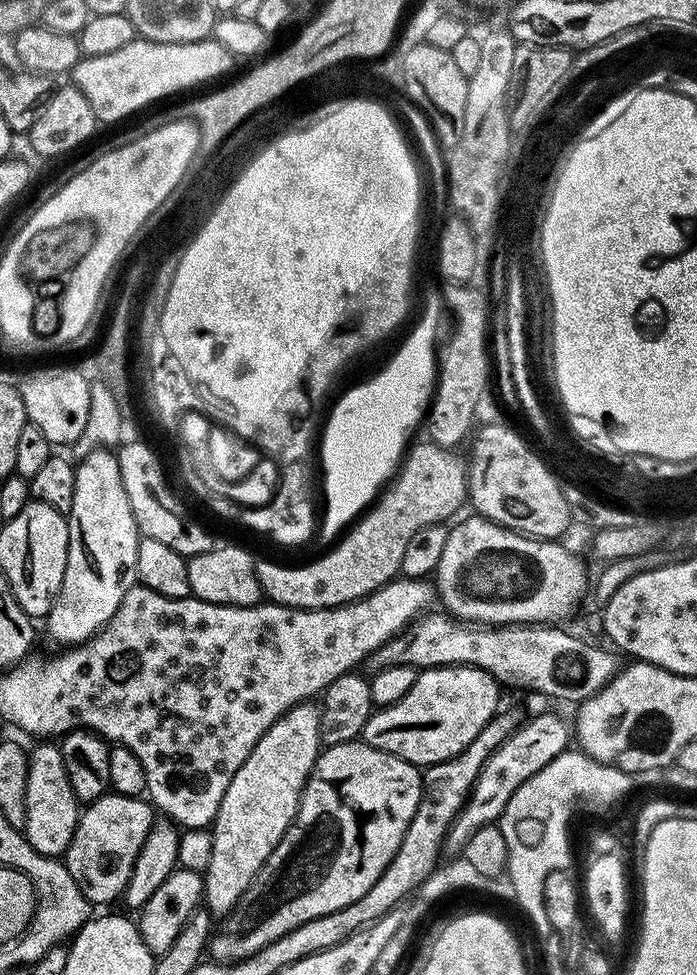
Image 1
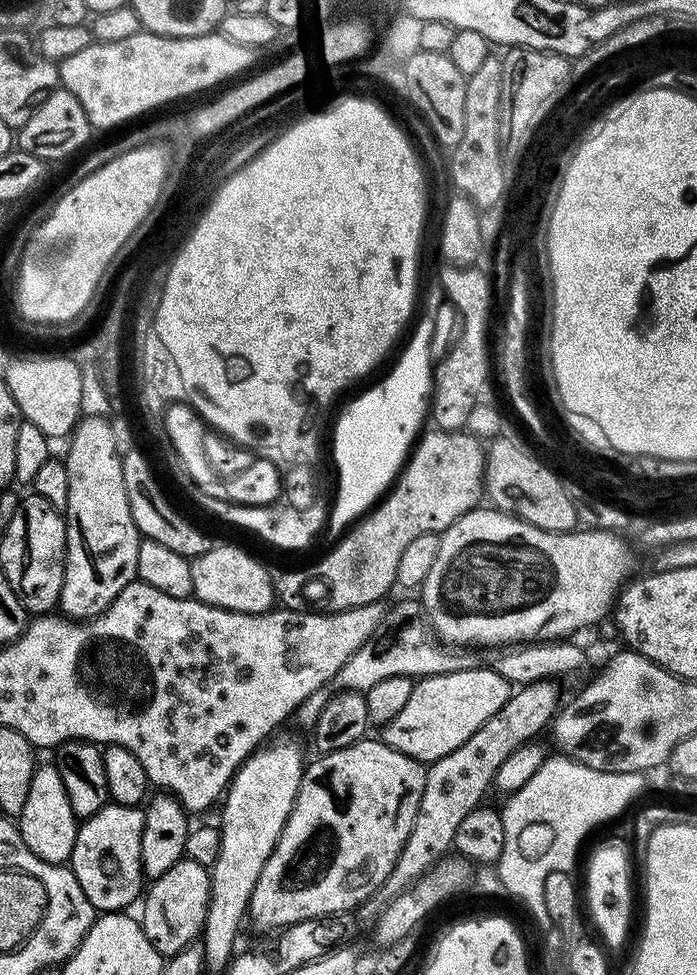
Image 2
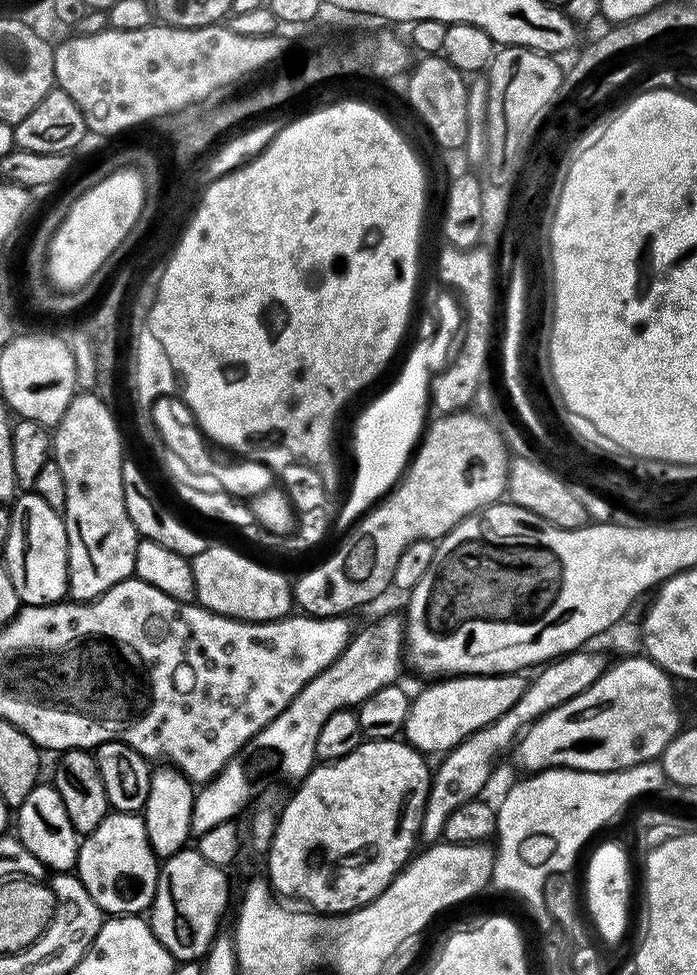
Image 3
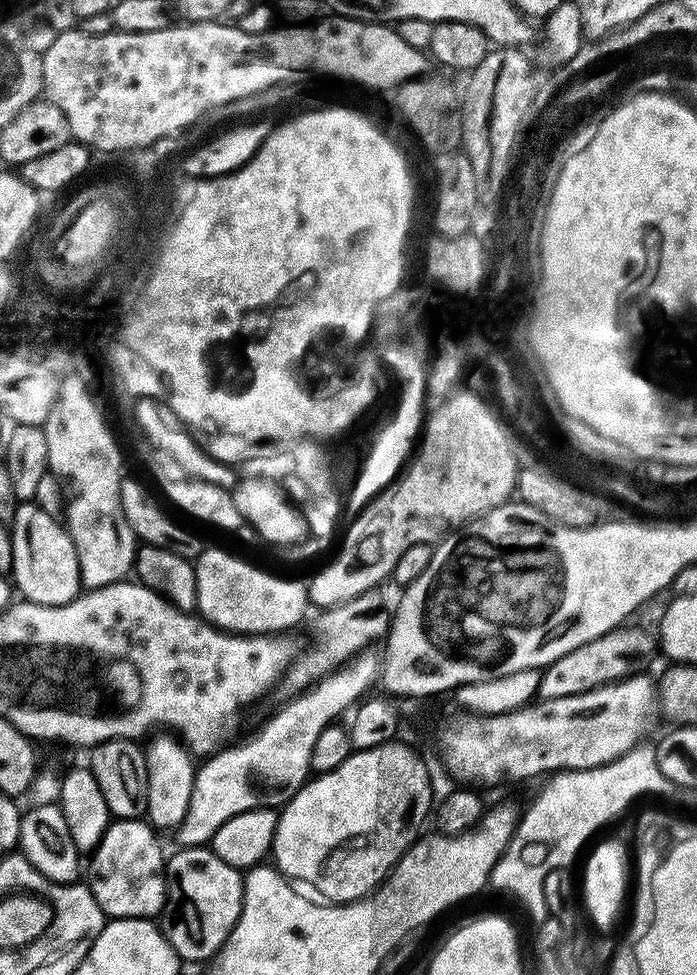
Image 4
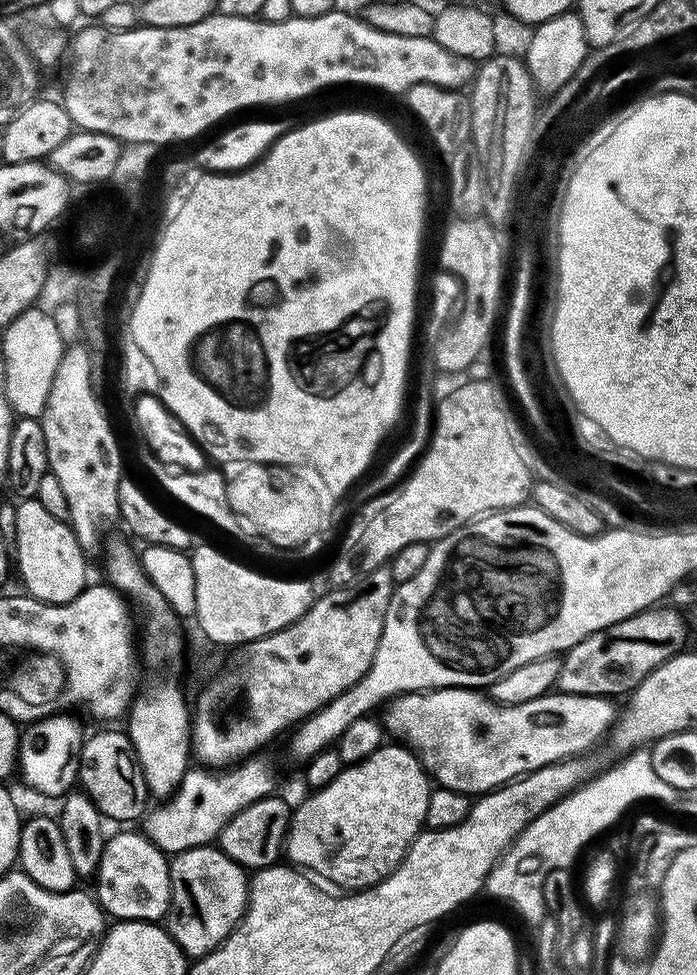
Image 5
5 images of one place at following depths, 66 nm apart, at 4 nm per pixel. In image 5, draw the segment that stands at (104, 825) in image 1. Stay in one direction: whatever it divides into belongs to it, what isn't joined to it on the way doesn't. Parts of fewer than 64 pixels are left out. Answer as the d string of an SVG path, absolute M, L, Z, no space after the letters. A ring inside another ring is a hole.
M143 831L109 835L104 842L102 862L96 867L95 899L109 917L117 921L146 920L160 922L168 915L172 883L168 873L169 857L154 847Z

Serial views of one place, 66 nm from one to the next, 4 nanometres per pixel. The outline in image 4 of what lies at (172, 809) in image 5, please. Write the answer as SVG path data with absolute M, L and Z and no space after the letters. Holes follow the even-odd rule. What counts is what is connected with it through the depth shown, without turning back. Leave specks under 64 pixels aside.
M372 651L358 653L351 660L347 660L341 668L334 669L330 675L316 681L311 688L305 688L303 692L291 697L286 702L288 704L284 705L280 712L273 714L253 740L248 740L245 744L233 743L231 746L225 746L197 767L194 790L190 794L190 806L186 806L186 818L182 818L178 829L180 848L203 848L214 838L222 822L230 822L230 818L251 808L267 806L279 809L287 804L290 798L294 798L294 794L310 779L310 754L314 750L314 742L318 742L318 734L322 734L322 730L326 730L328 724L339 721L344 711L347 713L355 709L379 681L382 656L379 651Z

